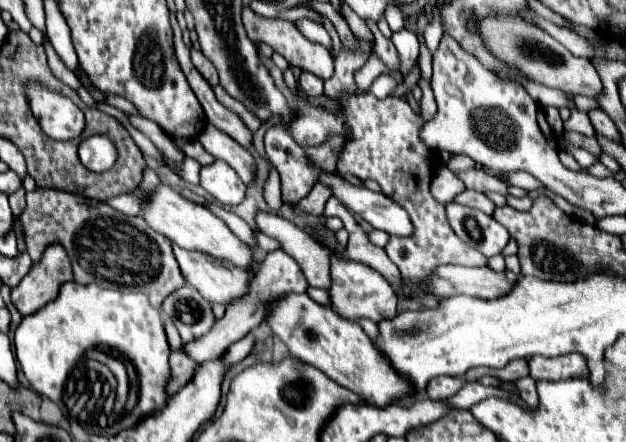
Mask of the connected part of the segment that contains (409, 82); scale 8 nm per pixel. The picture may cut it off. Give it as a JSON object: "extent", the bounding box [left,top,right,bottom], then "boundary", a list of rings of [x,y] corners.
{"extent":[391,65,419,97],"boundary":[[[413,65],[413,71],[404,77],[403,83],[391,93],[391,96],[402,97],[410,92],[419,81],[419,75],[417,75],[417,71],[419,71],[419,69],[417,69],[417,65]]]}

